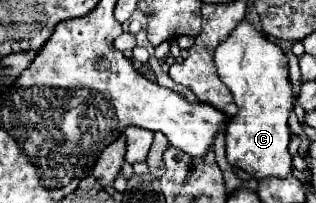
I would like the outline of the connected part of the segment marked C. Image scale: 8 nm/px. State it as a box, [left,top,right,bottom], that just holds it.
[214,20,294,180]

